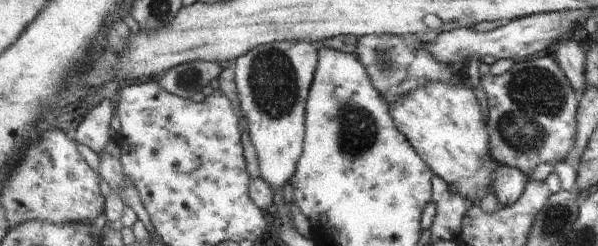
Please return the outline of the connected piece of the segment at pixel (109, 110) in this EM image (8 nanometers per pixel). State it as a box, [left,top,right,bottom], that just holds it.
[72,99,116,156]

